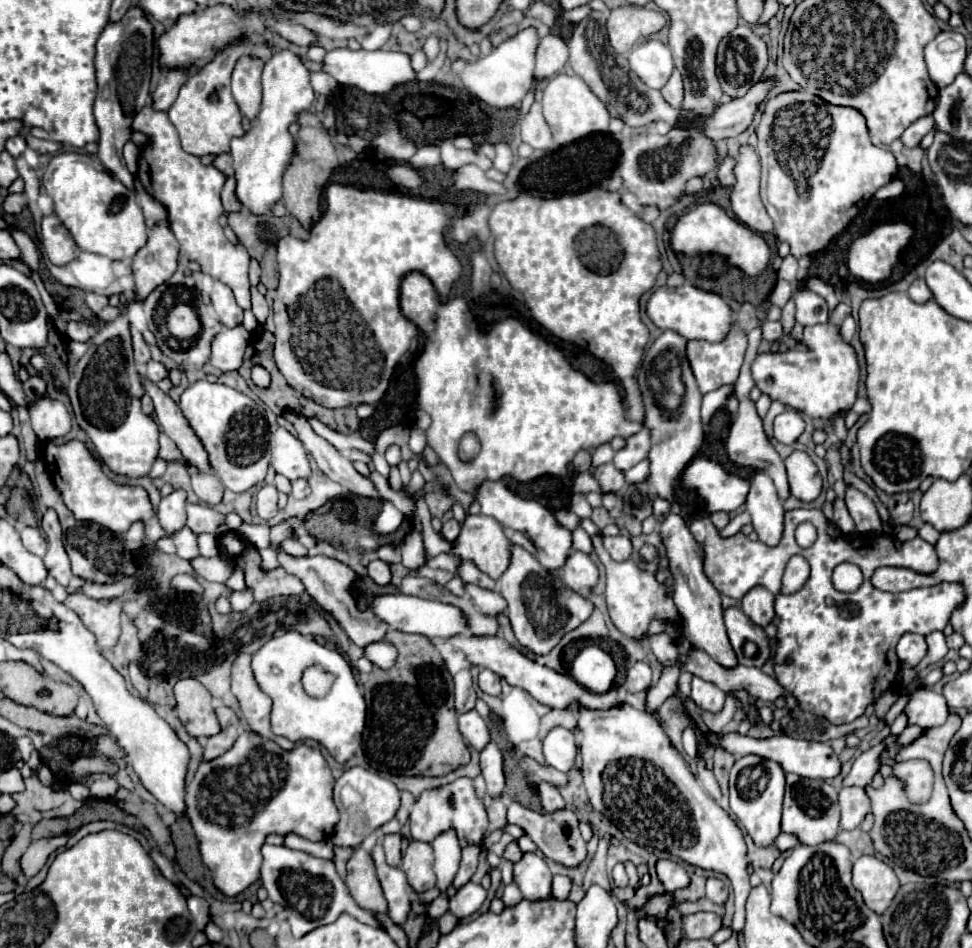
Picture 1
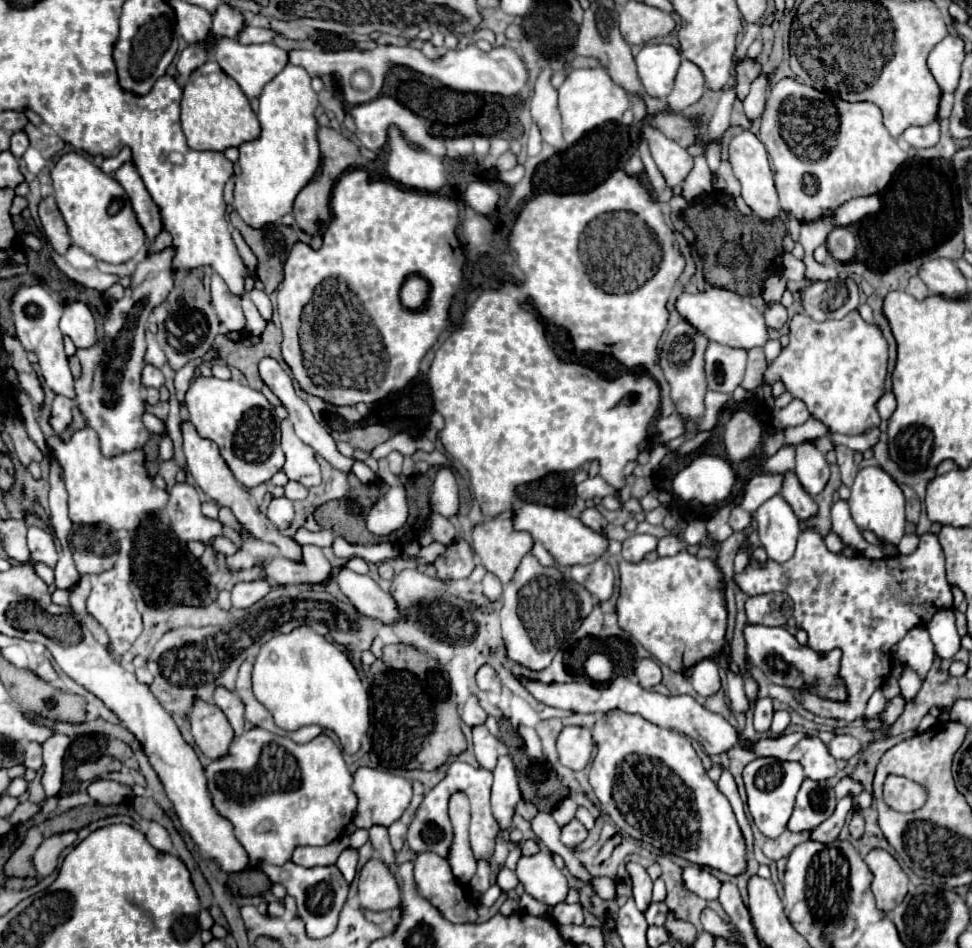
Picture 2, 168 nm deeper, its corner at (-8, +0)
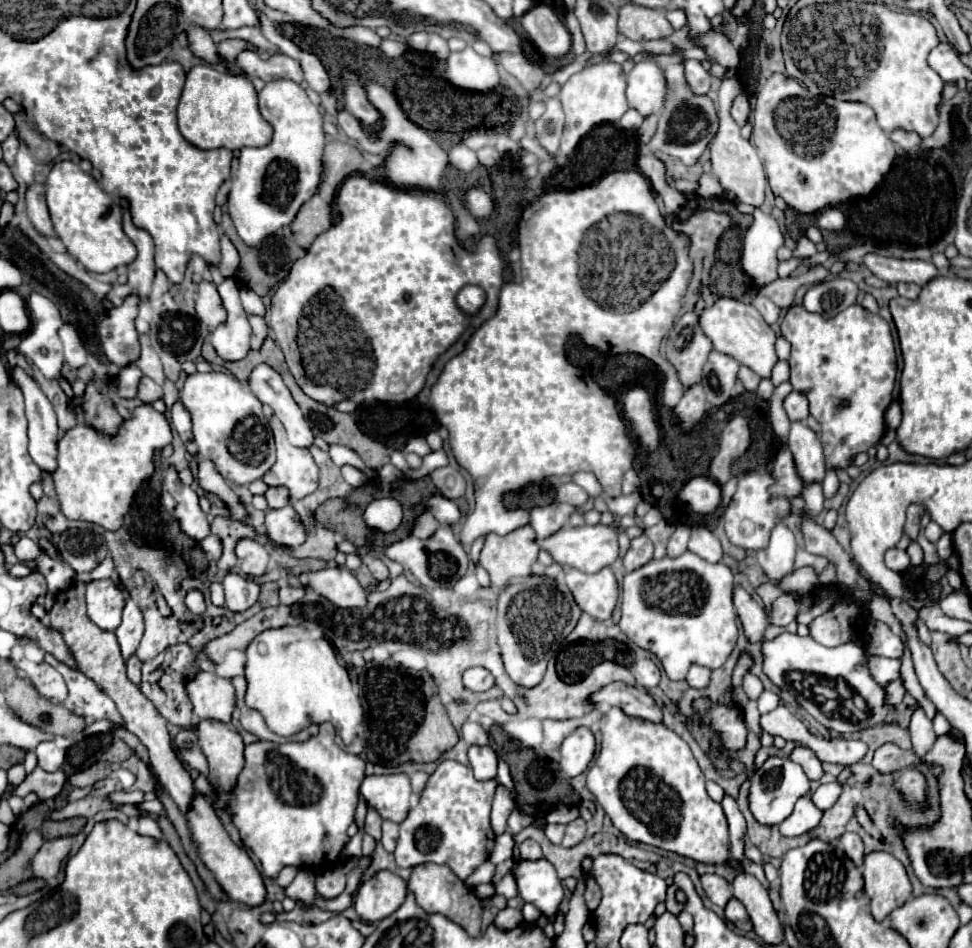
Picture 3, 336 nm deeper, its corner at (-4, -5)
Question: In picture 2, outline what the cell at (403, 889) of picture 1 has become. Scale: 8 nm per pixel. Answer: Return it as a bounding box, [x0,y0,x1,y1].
[369,826,395,870]

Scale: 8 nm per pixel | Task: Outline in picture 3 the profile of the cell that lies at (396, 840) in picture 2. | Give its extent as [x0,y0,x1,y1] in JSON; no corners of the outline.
[381,821,399,851]

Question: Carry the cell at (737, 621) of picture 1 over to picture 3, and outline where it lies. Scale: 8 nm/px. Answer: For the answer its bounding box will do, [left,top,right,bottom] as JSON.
[761,633,895,733]

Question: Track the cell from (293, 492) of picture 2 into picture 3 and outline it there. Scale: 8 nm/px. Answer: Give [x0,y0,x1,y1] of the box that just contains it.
[265,487,291,509]

